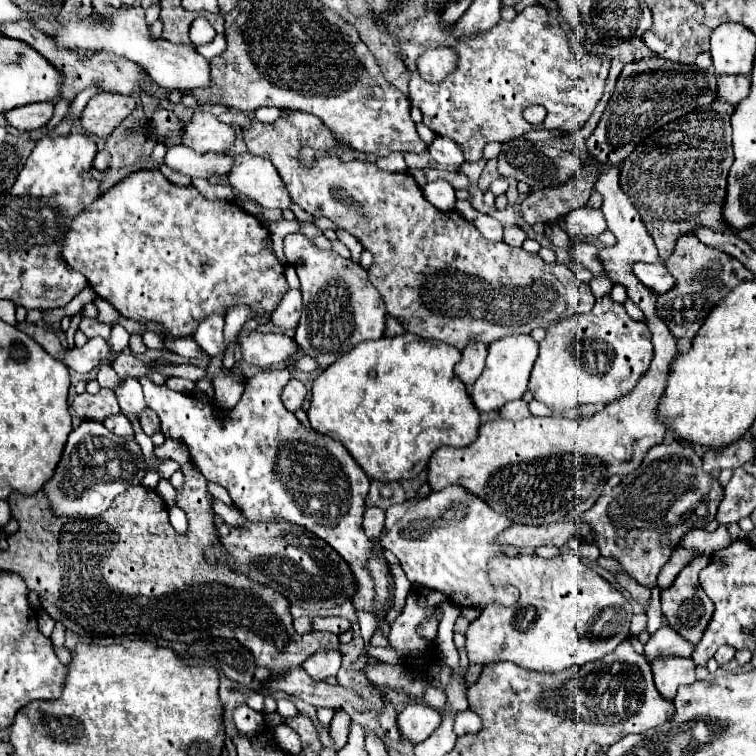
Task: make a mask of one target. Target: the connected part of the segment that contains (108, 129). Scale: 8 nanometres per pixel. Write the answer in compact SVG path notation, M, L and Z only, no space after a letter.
M100 92L86 104L84 112L80 114L80 124L88 134L106 140L114 128L118 128L118 124L122 124L122 120L132 114L134 108L136 102L132 96Z

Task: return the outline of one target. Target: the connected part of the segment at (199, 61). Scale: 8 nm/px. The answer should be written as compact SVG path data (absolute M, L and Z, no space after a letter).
M130 8L130 10L112 10L112 24L106 24L104 20L96 26L90 24L90 18L84 22L78 22L72 18L70 22L62 22L62 30L54 36L54 40L64 48L86 48L90 52L112 52L116 56L124 56L136 64L140 64L148 76L160 84L162 88L170 90L196 90L196 88L208 88L210 78L210 64L204 56L200 56L192 46L186 44L170 44L162 38L150 40L150 28L144 22L144 10L142 8Z

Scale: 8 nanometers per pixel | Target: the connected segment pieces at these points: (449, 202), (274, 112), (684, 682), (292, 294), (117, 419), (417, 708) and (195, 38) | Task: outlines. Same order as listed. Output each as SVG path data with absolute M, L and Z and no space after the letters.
M436 180L436 182L428 182L426 186L422 186L424 198L440 212L450 212L454 210L454 188L446 182L446 180Z
M264 106L264 108L256 110L256 118L264 124L272 124L274 120L278 120L278 116L280 116L280 110L274 106Z
M662 658L652 662L654 682L662 696L674 698L680 686L690 686L696 682L694 674L694 660L692 658Z
M290 290L278 308L272 312L272 324L280 326L284 330L294 330L300 320L300 310L302 310L302 294L300 290Z
M112 414L112 416L104 418L104 420L106 420L106 422L104 422L104 426L106 426L110 432L118 434L118 436L128 438L128 436L132 436L132 434L134 434L132 424L128 422L128 418L126 418L124 414Z
M410 704L398 714L396 720L402 738L412 744L418 744L424 742L440 726L442 716L432 708L424 708L424 704Z
M196 18L190 26L190 40L194 46L200 46L200 44L208 44L212 42L216 36L214 28L208 24L206 18Z

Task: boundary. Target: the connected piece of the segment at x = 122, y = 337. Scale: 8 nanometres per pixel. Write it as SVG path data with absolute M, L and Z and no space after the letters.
M116 324L116 326L112 326L112 334L106 342L108 342L112 352L122 352L128 346L128 338L130 338L130 334L122 326Z

